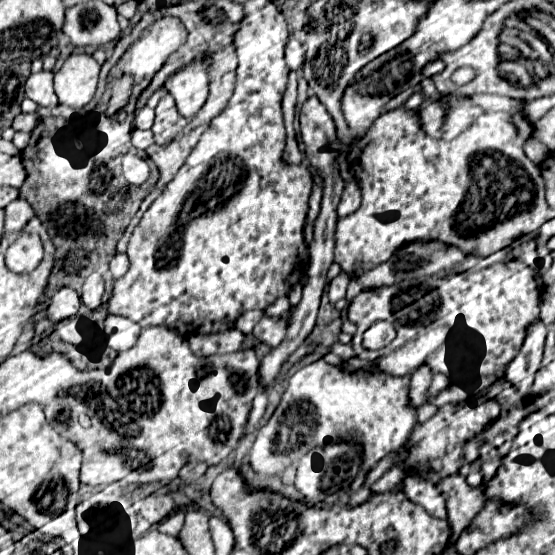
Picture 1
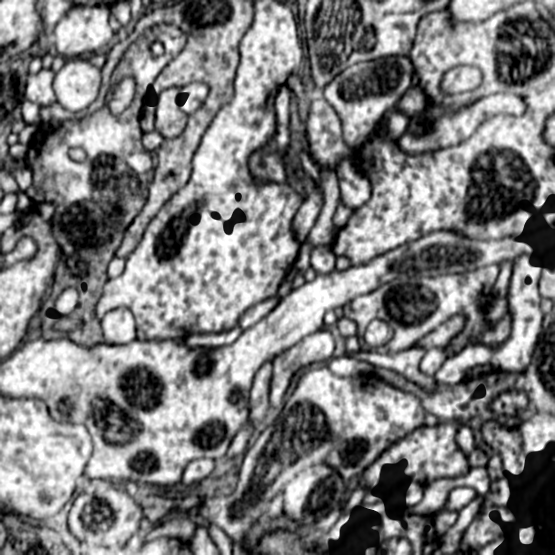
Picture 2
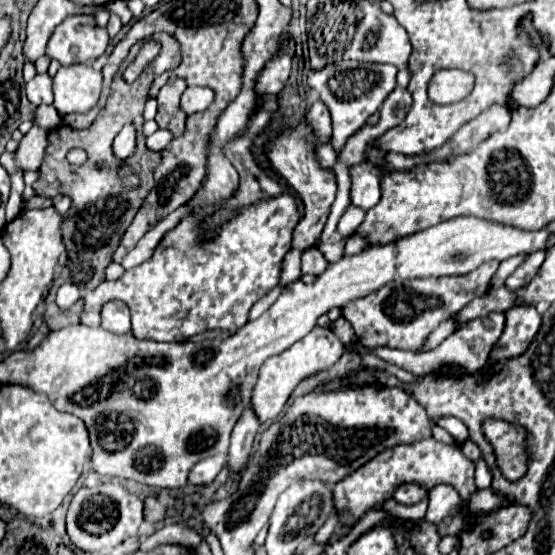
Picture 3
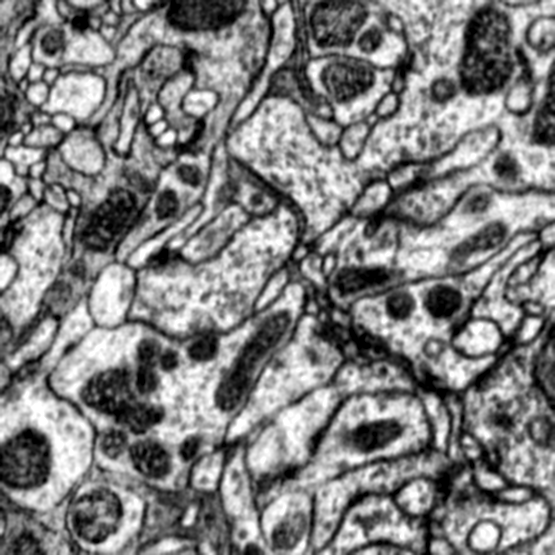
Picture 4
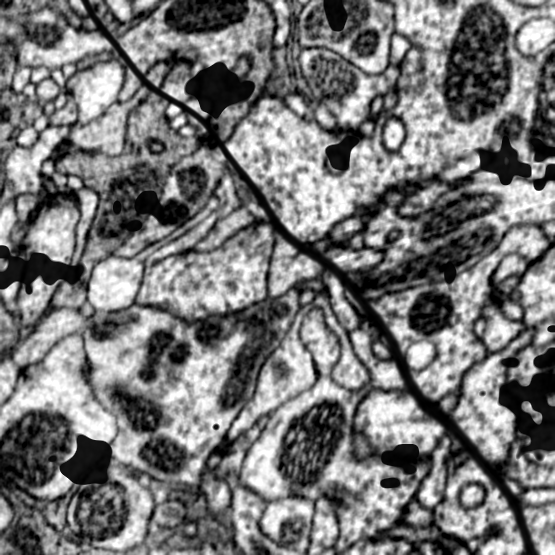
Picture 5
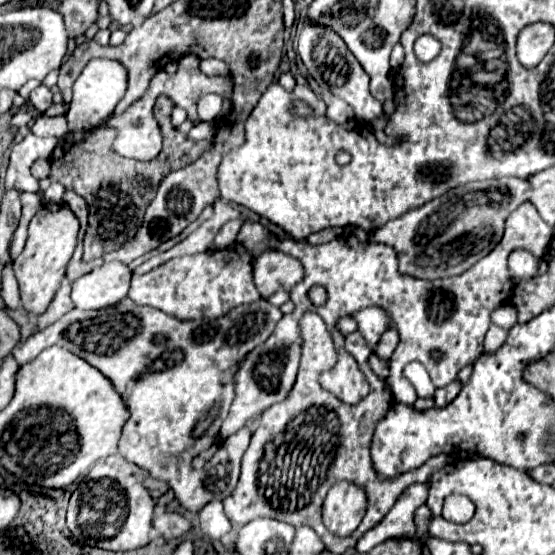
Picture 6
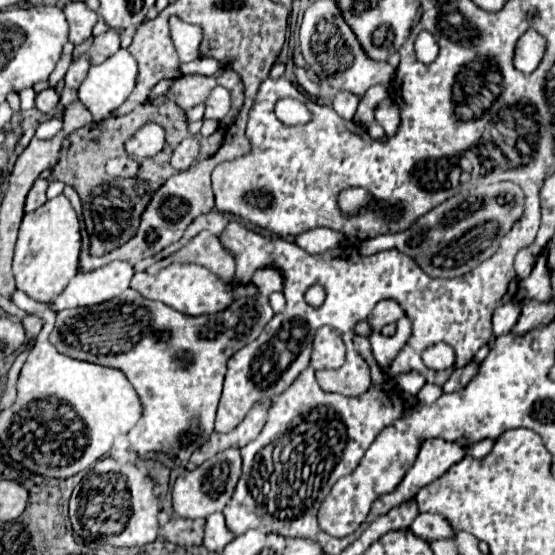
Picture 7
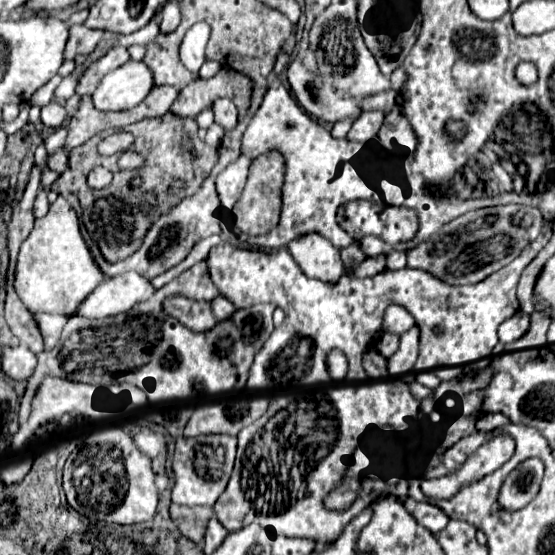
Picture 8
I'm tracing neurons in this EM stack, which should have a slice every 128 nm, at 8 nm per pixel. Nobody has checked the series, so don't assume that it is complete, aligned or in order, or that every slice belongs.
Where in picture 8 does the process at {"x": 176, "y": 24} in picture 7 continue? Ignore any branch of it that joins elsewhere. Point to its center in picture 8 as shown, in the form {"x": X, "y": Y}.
{"x": 193, "y": 48}

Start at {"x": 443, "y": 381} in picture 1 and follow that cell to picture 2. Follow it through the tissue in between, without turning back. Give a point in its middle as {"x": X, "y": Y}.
{"x": 524, "y": 299}

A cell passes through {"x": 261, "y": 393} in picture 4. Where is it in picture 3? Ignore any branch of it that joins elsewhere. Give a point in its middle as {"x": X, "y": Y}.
{"x": 320, "y": 350}

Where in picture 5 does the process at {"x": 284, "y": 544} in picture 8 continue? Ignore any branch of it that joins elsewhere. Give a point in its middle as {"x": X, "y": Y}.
{"x": 325, "y": 532}

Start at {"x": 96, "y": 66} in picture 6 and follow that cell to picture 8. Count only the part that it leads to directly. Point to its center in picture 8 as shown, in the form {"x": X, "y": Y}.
{"x": 129, "y": 85}

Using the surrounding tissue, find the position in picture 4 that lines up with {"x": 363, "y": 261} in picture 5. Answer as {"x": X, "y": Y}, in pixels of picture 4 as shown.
{"x": 374, "y": 252}

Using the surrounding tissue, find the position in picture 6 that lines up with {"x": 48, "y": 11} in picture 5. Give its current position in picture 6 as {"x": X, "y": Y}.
{"x": 41, "y": 17}

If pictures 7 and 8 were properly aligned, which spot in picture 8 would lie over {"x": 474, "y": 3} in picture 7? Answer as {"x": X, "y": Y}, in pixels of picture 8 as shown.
{"x": 475, "y": 8}

